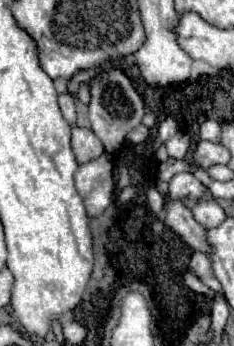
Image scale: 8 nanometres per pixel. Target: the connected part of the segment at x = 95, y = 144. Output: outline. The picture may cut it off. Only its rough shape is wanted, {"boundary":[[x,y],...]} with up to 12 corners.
{"boundary":[[72,126],[78,162],[90,162],[104,146],[90,128]]}

